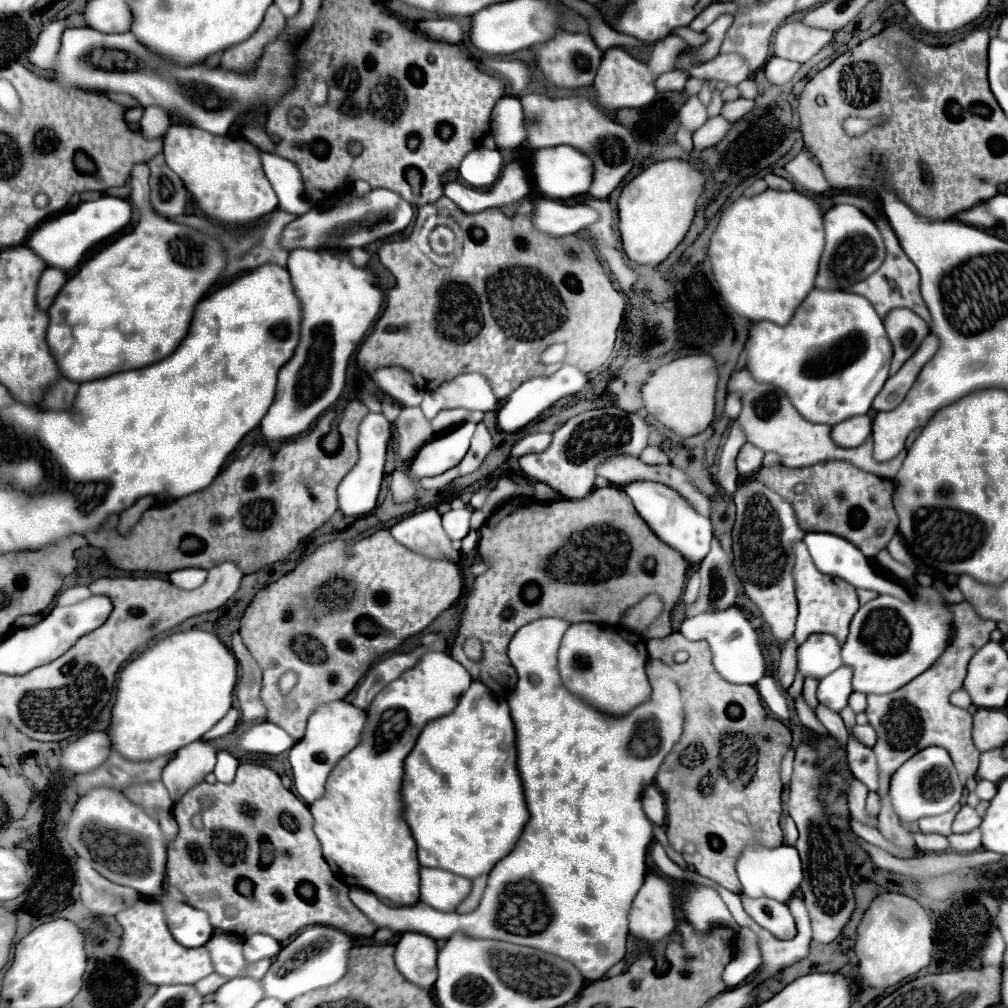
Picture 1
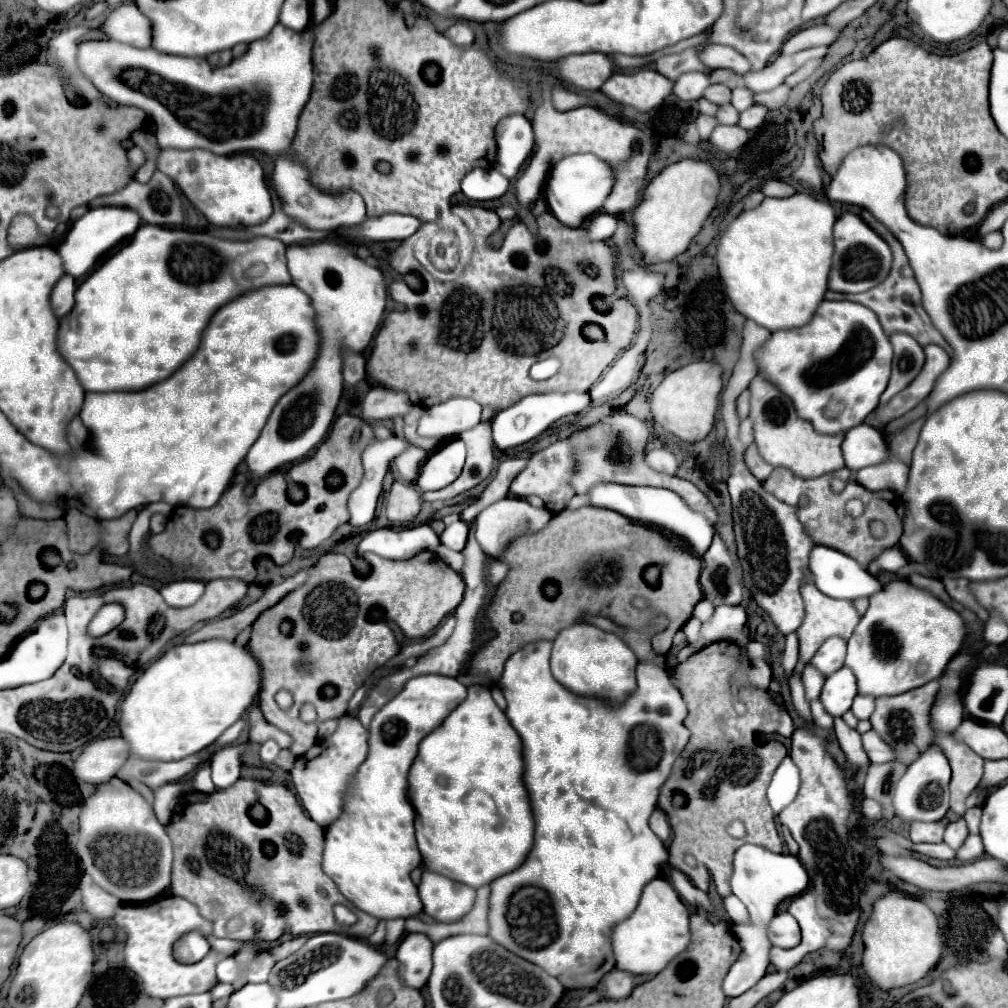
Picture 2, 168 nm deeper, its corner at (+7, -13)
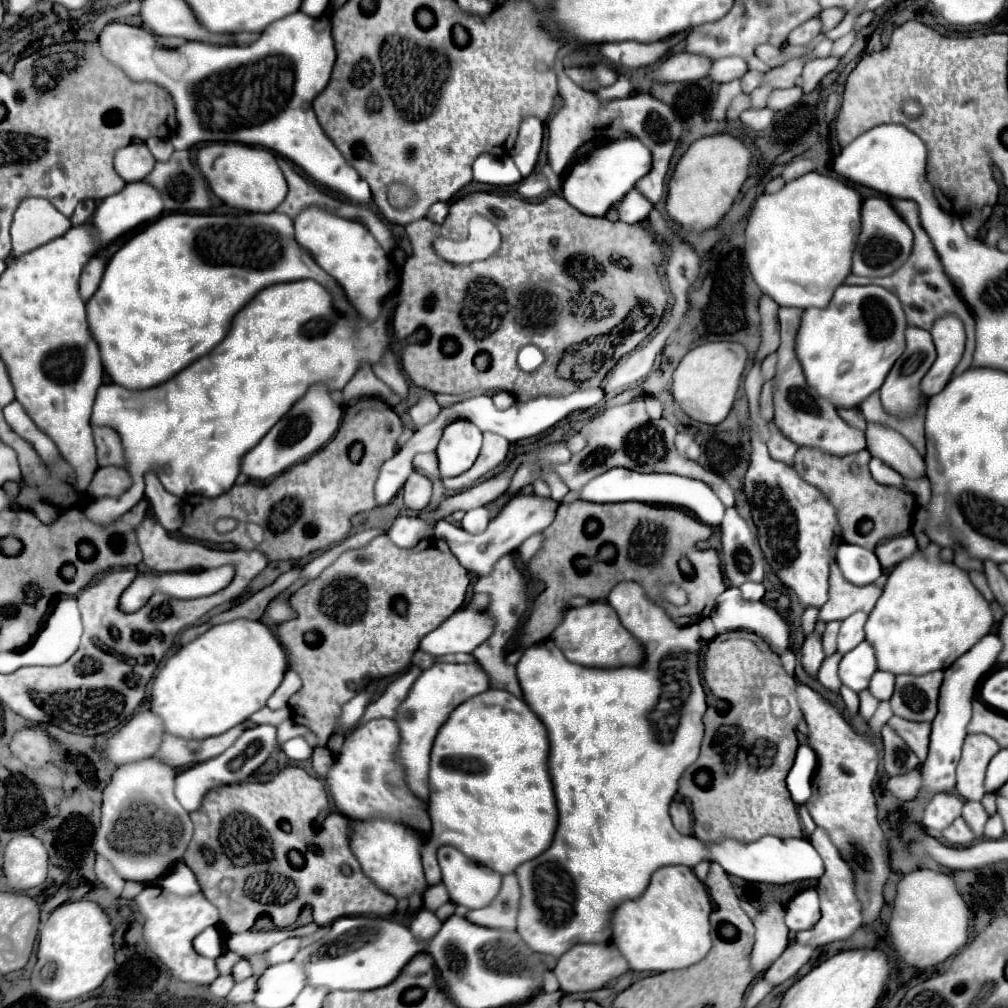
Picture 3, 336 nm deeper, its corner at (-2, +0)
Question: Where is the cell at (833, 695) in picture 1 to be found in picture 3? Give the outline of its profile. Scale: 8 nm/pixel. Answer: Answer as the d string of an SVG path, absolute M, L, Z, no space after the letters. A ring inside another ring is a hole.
M861 642L857 648L853 648L841 658L839 680L853 692L861 692L867 688L875 670L877 662L873 656L873 648L867 642Z

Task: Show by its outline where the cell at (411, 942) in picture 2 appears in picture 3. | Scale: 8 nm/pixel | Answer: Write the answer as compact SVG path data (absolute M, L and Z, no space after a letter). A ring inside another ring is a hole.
M421 908L421 910L413 916L409 928L411 928L411 932L413 932L413 936L415 936L417 940L429 942L431 938L435 938L435 934L441 930L441 926L443 926L443 922L441 922L433 912Z

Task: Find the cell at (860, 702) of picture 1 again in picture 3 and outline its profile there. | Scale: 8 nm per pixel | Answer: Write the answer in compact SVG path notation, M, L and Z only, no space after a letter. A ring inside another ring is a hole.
M875 672L869 682L869 692L877 700L889 700L889 696L893 694L893 684L895 684L895 676L891 672Z

